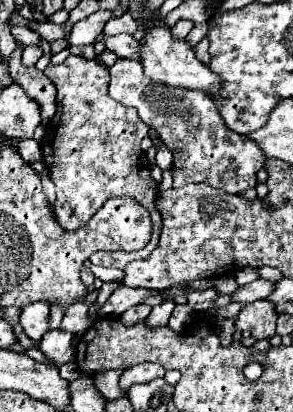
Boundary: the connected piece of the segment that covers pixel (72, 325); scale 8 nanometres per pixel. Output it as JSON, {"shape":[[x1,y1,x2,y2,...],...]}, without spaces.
{"shape":[[94,290,88,293,84,299,72,303,72,305,66,309,66,315,64,315,62,319,60,329,72,331,74,335,82,335,82,333,90,327,90,323,88,323,88,307,96,301,98,293,98,290]]}

